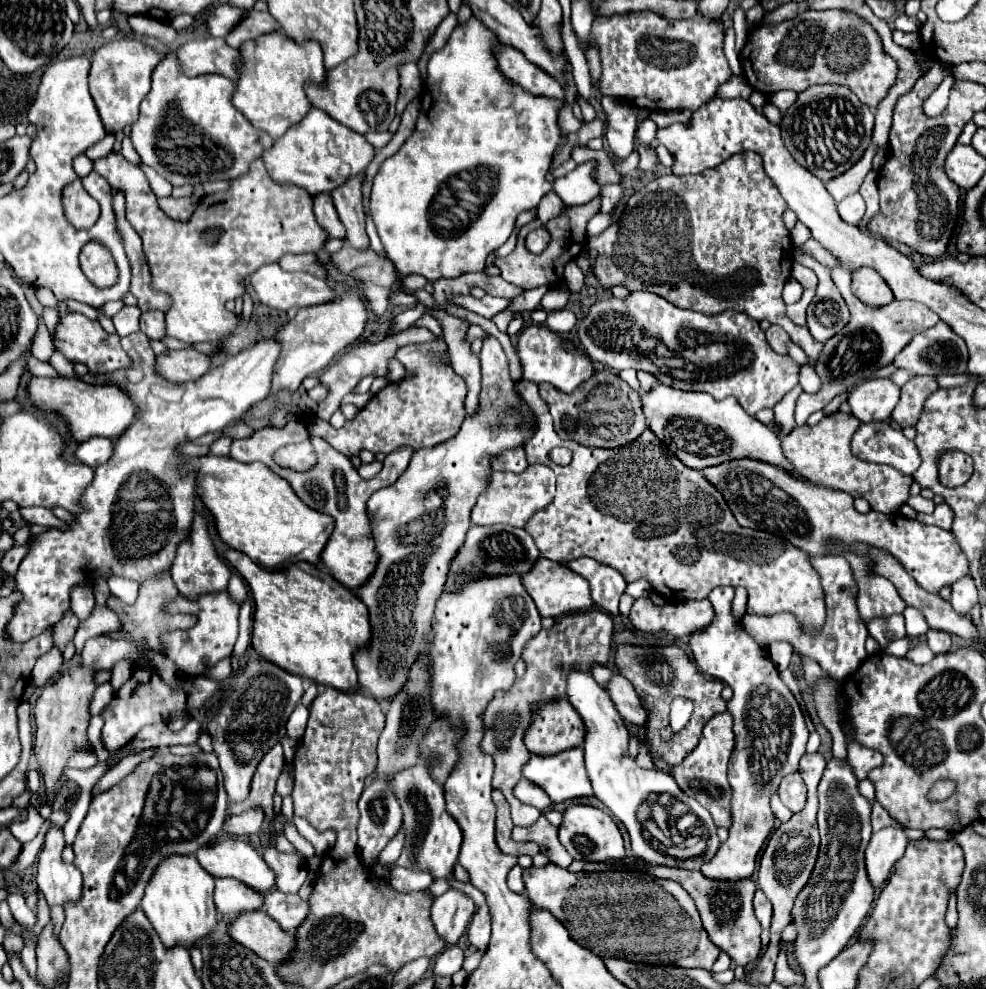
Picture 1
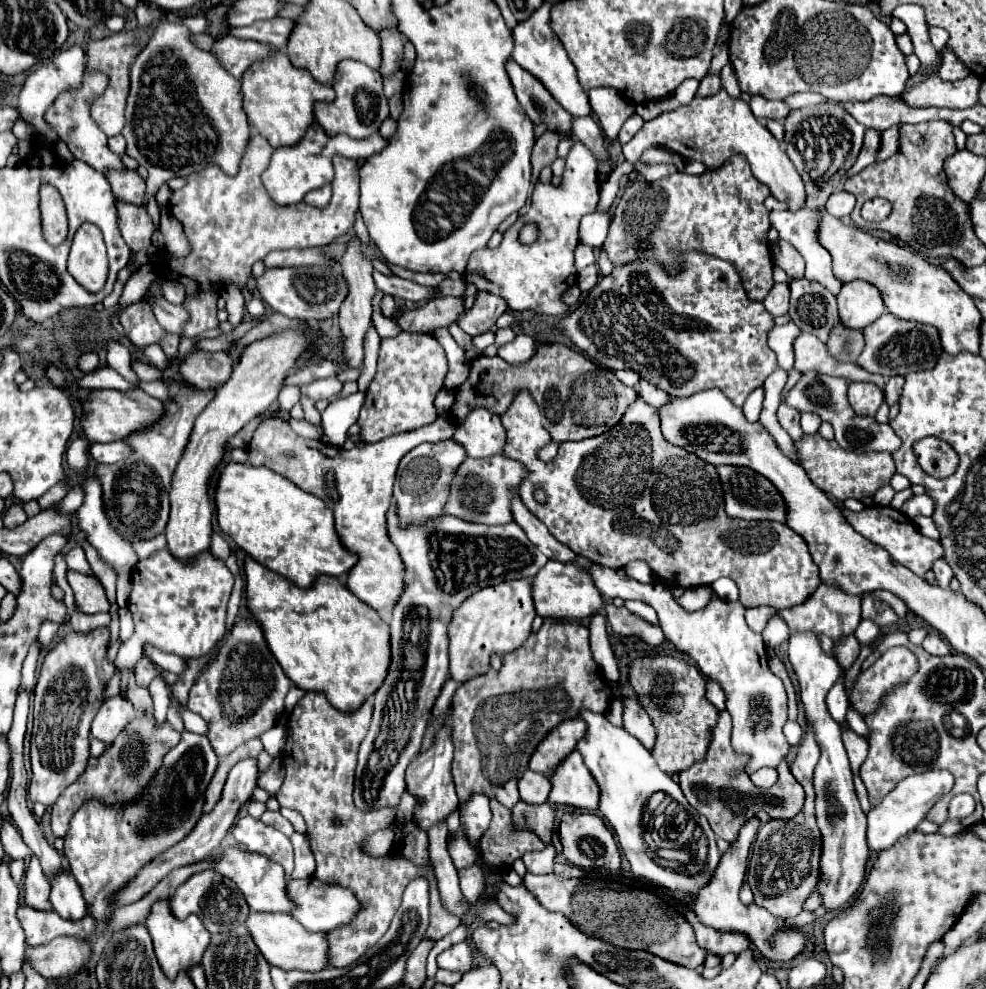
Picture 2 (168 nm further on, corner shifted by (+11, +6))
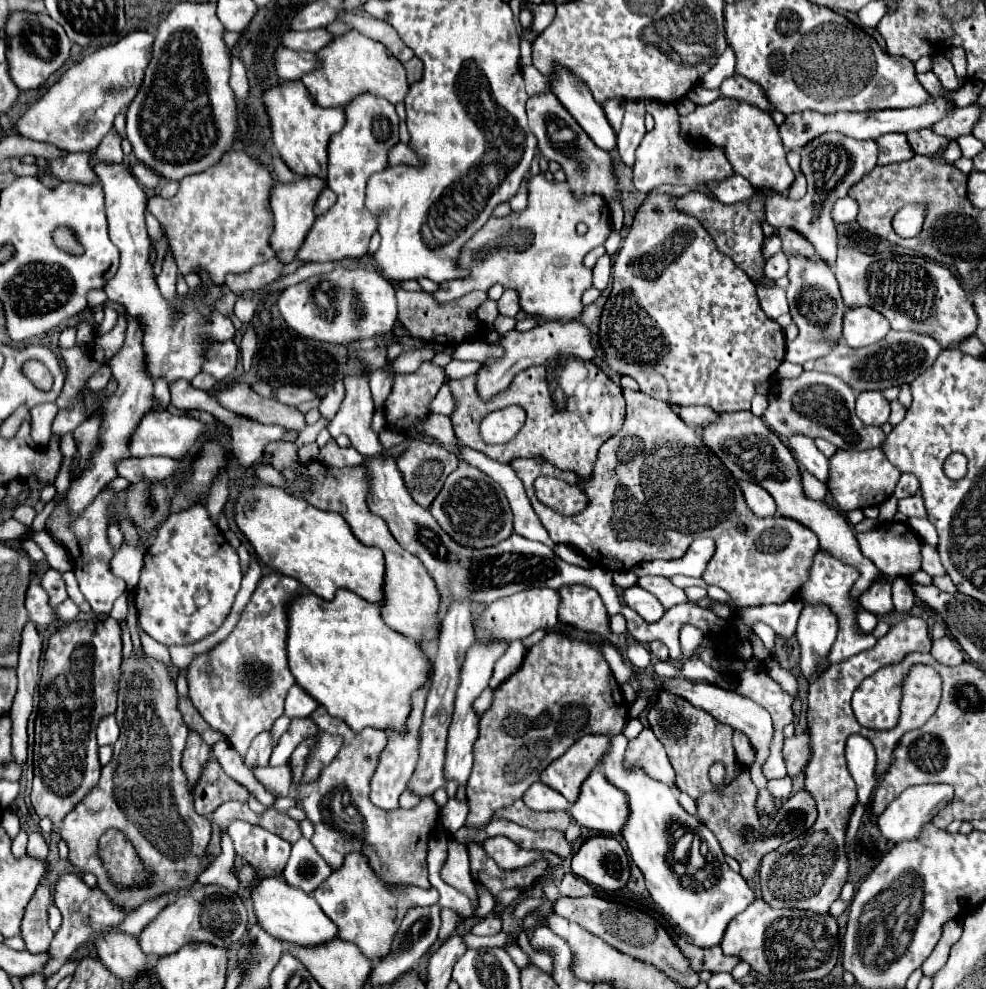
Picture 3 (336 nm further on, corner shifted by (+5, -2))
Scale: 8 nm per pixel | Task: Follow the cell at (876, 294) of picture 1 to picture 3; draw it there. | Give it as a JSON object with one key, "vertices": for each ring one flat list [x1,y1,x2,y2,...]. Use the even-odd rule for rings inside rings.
{"vertices":[[857,307,845,311,843,317,843,339,849,347,867,347,883,339,889,331,889,323,879,311,871,307]]}

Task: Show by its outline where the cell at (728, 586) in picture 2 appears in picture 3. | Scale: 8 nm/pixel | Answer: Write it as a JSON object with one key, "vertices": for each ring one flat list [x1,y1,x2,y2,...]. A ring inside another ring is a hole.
{"vertices":[[675,575,670,577,670,581,677,587,685,588,688,586,700,586,700,587,707,587,707,584,703,581,702,578,695,579,691,577,686,577,682,575]]}

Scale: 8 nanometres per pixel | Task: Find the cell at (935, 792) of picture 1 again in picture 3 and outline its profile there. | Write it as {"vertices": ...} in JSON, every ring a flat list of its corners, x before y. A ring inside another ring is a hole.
{"vertices":[[915,785,907,787,881,815,879,829,883,837,897,843,919,835,923,823,931,821,937,813,937,805,945,805,953,799,949,785]]}

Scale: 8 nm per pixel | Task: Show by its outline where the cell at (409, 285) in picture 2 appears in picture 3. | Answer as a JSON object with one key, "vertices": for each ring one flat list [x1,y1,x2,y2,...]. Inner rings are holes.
{"vertices":[[337,267,329,273,309,277,287,287,277,301,277,307,285,323,299,335,343,347,353,341,375,339,375,335,393,331,397,319,395,287,371,269]]}

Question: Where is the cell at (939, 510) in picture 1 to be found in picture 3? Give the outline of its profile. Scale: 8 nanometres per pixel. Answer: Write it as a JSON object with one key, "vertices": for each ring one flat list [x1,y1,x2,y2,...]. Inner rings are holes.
{"vertices":[[913,495,913,497,905,497,899,499,899,507,897,507,903,515,907,517,925,517,925,505,923,505,923,497]]}

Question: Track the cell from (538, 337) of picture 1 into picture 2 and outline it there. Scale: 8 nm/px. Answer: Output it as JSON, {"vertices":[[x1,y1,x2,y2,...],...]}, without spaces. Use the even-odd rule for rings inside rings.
{"vertices":[[521,333,511,343,499,347,497,355,511,365,523,365,523,363,529,363,533,359,535,351,537,351,535,337,527,335,527,333]]}

